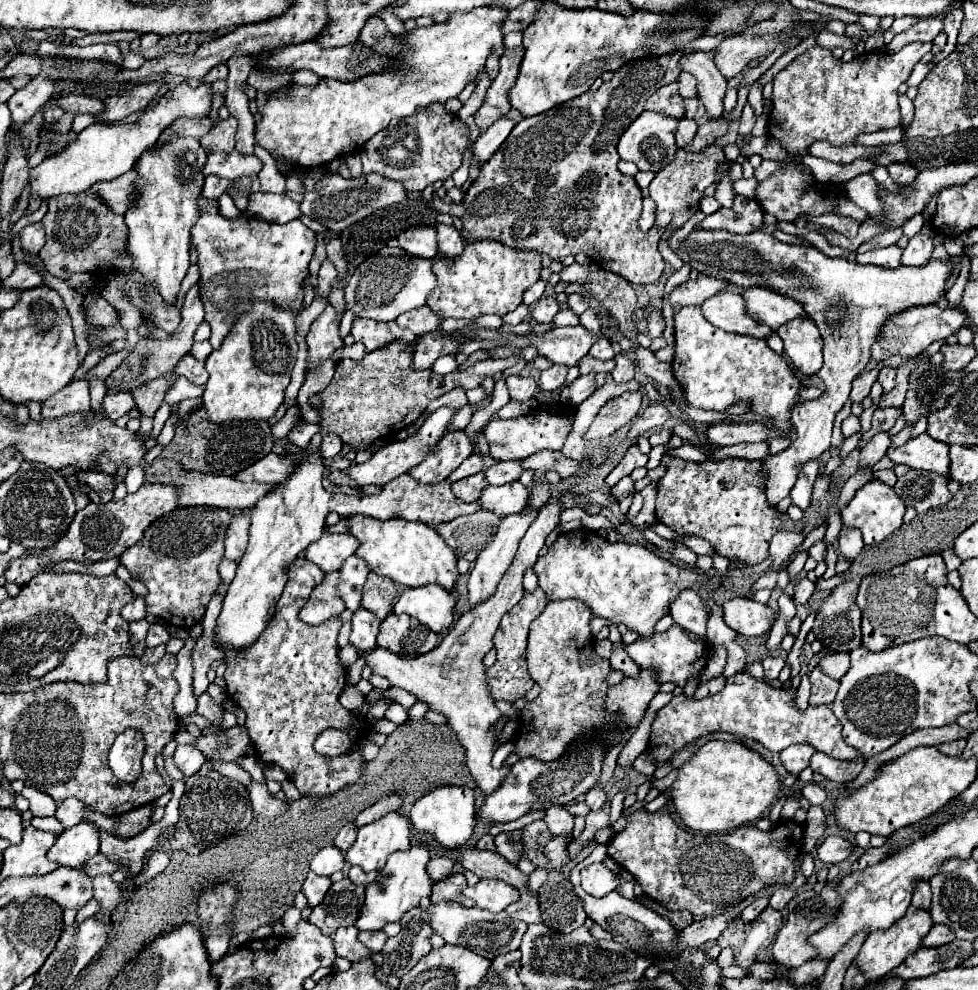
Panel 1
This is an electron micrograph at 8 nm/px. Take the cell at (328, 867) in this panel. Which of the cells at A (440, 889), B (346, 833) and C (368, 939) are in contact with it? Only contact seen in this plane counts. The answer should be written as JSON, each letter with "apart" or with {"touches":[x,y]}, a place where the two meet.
{"A":"apart","B":{"touches":[339,848]},"C":"apart"}

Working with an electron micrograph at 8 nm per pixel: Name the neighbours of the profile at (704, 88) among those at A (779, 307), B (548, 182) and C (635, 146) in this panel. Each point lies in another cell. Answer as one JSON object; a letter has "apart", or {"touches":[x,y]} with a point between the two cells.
{"A":"apart","B":{"touches":[679,60]},"C":"apart"}

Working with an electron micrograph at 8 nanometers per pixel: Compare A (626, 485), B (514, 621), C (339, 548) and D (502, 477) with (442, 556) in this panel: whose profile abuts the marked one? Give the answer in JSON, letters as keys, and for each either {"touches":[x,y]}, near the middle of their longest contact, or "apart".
{"A":"apart","B":"apart","C":{"touches":[357,539]},"D":"apart"}

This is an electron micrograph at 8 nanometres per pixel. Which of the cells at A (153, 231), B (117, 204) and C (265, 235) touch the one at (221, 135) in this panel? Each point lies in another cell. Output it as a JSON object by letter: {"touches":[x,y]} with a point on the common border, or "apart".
{"A":{"touches":[202,147]},"B":"apart","C":"apart"}

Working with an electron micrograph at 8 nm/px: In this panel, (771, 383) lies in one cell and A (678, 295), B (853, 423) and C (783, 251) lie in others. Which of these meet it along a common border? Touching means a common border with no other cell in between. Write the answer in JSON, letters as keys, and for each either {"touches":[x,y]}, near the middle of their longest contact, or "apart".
{"A":{"touches":[691,304]},"B":"apart","C":{"touches":[790,416]}}

